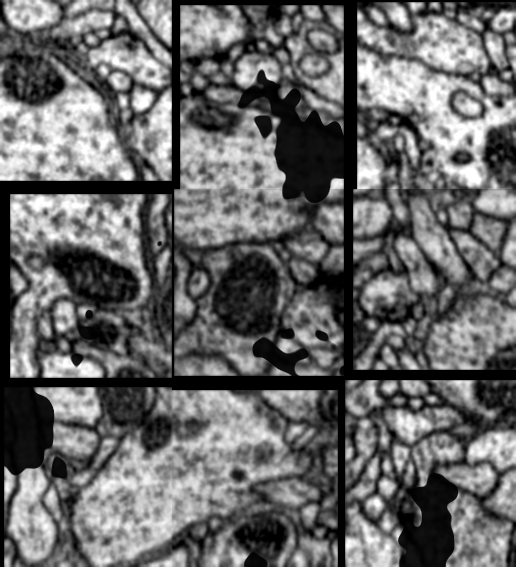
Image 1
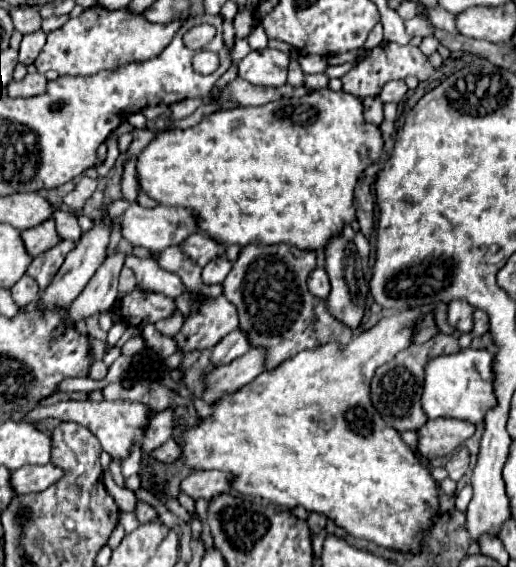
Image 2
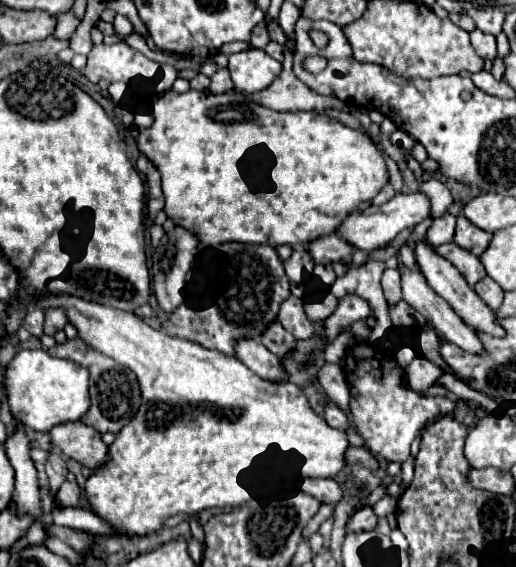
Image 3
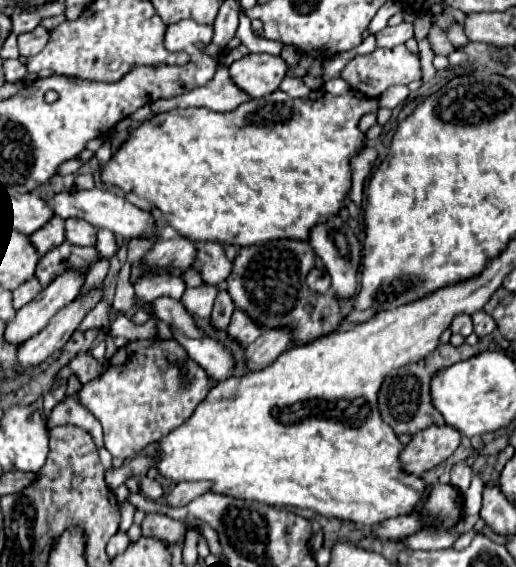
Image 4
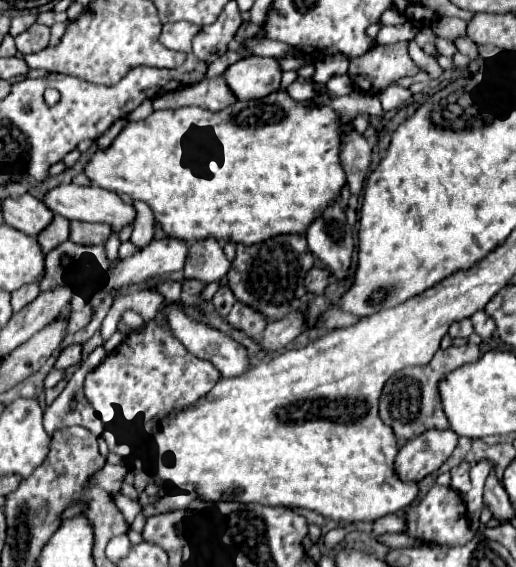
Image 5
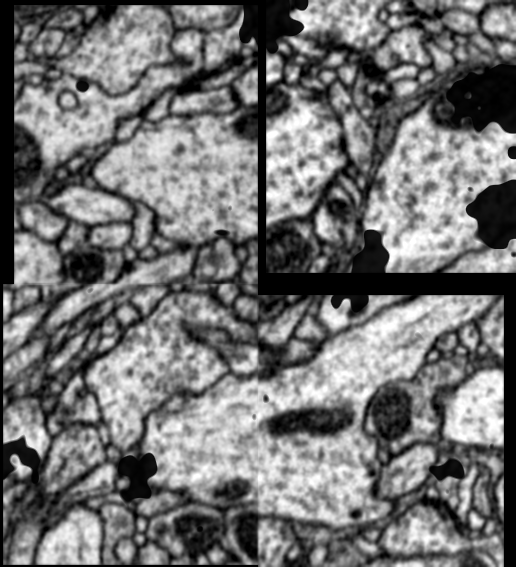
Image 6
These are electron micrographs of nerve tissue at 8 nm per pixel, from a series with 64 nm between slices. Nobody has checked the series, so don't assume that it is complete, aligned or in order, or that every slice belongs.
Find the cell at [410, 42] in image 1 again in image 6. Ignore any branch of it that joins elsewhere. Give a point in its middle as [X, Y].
[132, 33]

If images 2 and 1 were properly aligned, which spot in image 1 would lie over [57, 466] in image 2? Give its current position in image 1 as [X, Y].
[458, 468]

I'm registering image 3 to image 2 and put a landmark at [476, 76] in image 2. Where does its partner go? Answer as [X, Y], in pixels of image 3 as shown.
[39, 76]

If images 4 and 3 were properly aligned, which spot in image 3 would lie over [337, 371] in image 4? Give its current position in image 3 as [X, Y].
[178, 371]

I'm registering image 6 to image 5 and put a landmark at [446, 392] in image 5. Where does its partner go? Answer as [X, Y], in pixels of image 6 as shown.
[433, 403]

